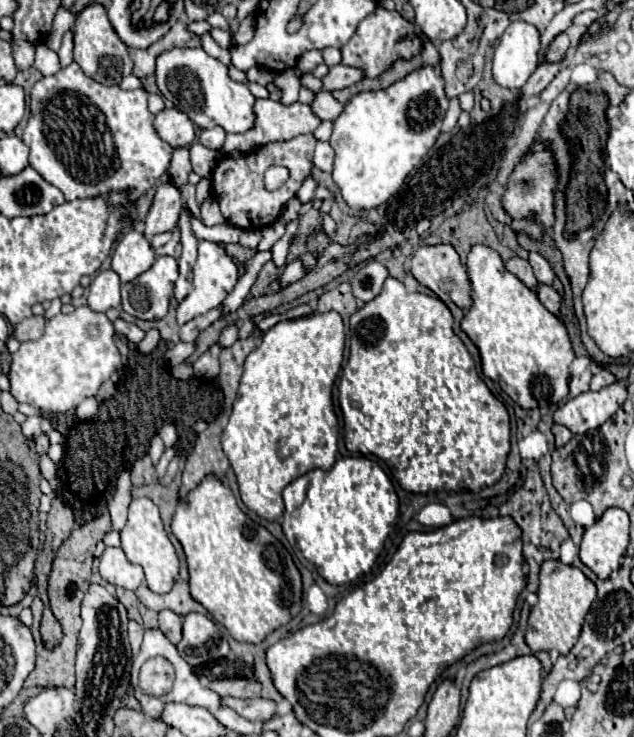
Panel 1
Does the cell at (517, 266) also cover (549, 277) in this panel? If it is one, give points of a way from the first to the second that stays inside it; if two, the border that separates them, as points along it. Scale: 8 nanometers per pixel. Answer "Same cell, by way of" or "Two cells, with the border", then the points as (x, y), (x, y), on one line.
Two cells, with the border (528, 260), (528, 262), (531, 264), (531, 267), (533, 268), (534, 276), (536, 276), (536, 278), (538, 279), (539, 284)

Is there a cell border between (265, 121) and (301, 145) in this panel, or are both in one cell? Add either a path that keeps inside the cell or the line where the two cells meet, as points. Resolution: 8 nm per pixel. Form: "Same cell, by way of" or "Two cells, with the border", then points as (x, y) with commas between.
Two cells, with the border (222, 156), (242, 156), (242, 154), (248, 154), (248, 152), (260, 146), (265, 146), (270, 142), (293, 140), (296, 136), (313, 133)

